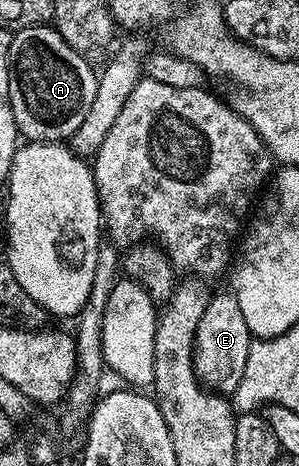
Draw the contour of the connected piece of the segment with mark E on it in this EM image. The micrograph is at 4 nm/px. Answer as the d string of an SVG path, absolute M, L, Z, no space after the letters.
M233 293L225 294L211 294L208 309L204 309L204 317L200 317L194 342L194 371L204 387L230 397L236 385L240 385L240 377L244 377L252 336L244 322L244 313L240 313L240 305L236 305L236 297Z

